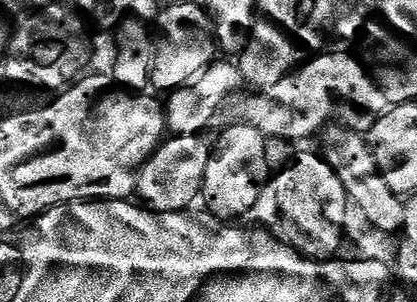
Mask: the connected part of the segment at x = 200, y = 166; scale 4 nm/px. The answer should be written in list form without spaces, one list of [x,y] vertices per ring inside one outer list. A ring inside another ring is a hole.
[[[206,133],[167,136],[138,172],[137,200],[155,213],[187,212],[191,208],[189,205],[199,200],[204,171],[208,171],[208,159],[214,154],[214,143],[215,138]]]

